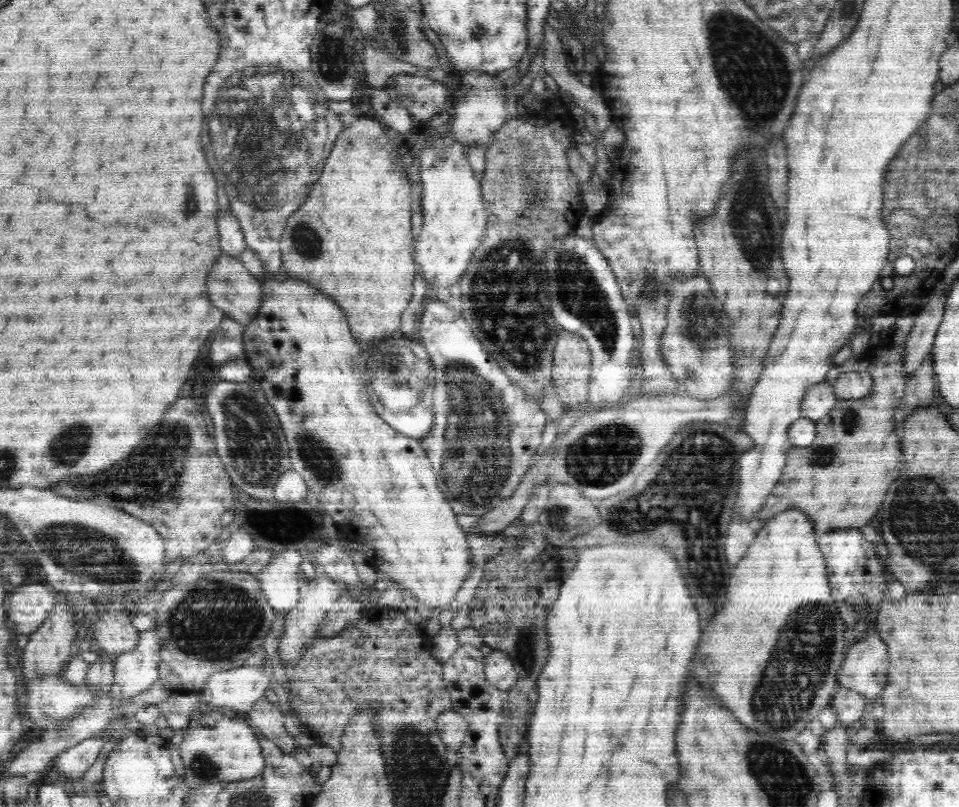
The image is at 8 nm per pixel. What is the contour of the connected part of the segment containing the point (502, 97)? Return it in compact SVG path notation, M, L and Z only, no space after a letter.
M482 71L459 72L458 76L465 95L453 106L452 118L449 121L449 135L466 147L468 154L472 145L486 147L491 145L493 134L506 122L508 111L506 110L506 93L504 81Z

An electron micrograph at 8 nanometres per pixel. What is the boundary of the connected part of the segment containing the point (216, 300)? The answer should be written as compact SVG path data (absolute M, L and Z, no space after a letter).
M226 253L226 256L220 256L218 264L208 276L208 296L212 304L224 312L224 316L246 326L256 317L263 294L258 279L246 270L240 256L228 256Z

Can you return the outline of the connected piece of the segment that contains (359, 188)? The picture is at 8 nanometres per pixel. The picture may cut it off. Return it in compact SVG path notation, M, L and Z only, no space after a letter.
M358 118L338 136L333 148L320 180L310 190L310 198L287 220L279 240L281 268L288 276L312 280L312 284L320 288L319 292L330 296L340 304L340 308L344 308L352 336L356 336L358 342L371 342L399 330L402 312L408 308L412 298L416 264L412 260L410 184L404 172L394 172L394 160L398 154L374 118Z

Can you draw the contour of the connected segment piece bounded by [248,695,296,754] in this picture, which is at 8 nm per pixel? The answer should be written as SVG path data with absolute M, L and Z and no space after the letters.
M264 695L248 713L252 720L252 726L260 736L271 740L280 749L283 749L283 752L294 754L296 740L288 734L285 727L285 716L277 704L269 702Z

